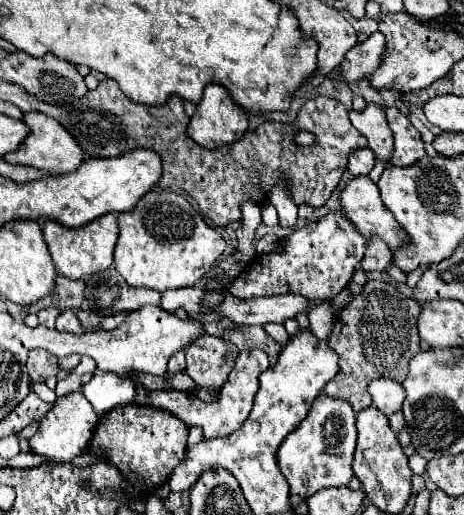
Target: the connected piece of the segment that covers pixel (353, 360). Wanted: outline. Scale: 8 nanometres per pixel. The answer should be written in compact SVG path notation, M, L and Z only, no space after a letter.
M367 281L363 291L351 299L337 315L329 335L329 347L339 355L339 373L325 385L329 397L347 399L355 413L373 405L367 385L379 377L401 383L411 357L419 351L417 317L421 305L385 281Z

